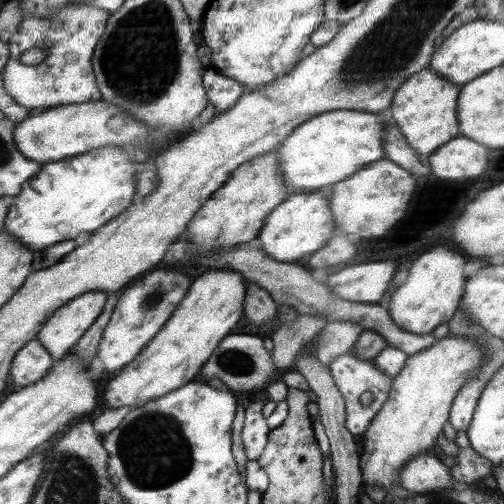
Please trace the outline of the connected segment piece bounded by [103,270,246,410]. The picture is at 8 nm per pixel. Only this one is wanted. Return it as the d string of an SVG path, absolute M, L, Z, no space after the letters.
M213 270L197 278L190 285L185 301L177 307L154 340L146 345L119 376L110 376L106 380L104 404L114 410L126 406L135 408L142 402L162 398L164 394L198 380L198 372L204 362L213 356L216 346L225 340L226 334L230 334L242 316L242 306L245 306L244 286L244 277L230 270Z

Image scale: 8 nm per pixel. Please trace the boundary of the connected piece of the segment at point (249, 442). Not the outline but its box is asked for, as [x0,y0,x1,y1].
[241,401,272,460]

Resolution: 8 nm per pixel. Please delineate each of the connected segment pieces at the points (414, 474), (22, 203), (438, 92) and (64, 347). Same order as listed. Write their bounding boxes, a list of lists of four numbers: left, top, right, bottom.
[[400,453,458,494],[5,146,136,253],[387,70,461,158],[39,291,110,364]]

